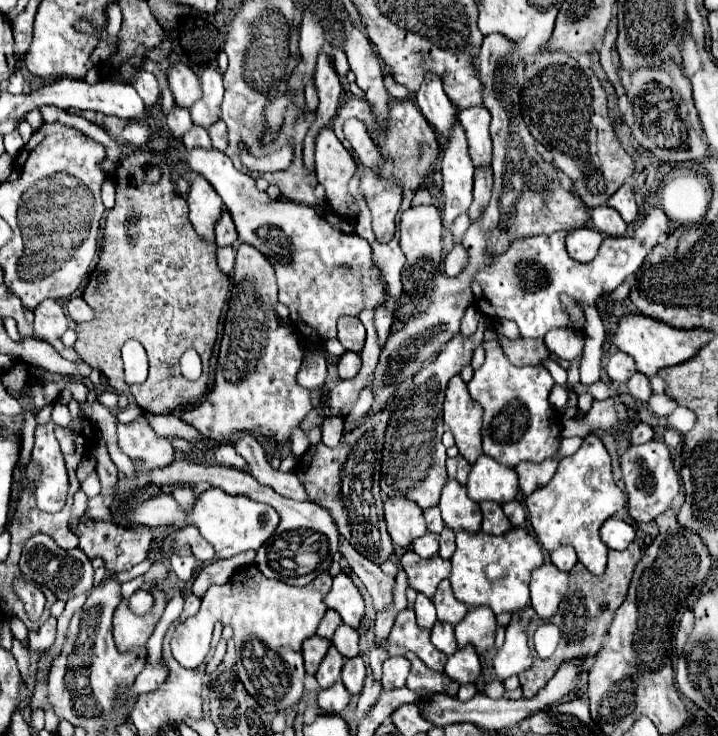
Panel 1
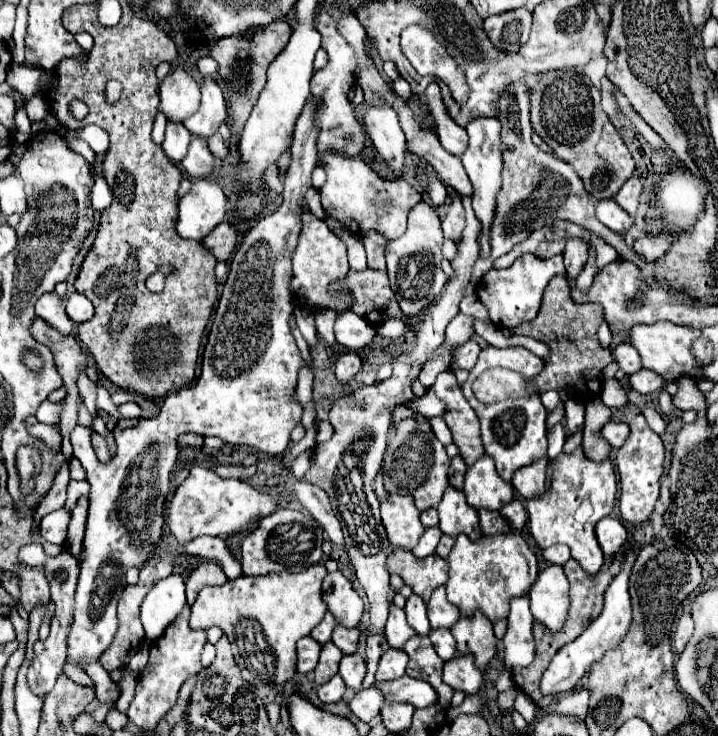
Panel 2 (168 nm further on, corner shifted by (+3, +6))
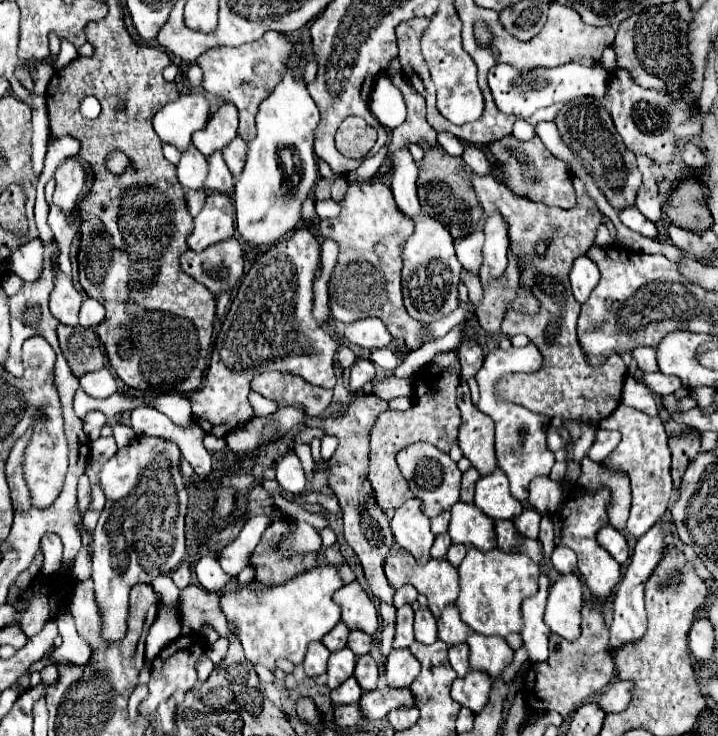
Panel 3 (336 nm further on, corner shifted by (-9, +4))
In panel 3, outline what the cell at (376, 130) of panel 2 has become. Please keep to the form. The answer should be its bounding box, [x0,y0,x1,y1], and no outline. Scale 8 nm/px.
[392,144,420,216]

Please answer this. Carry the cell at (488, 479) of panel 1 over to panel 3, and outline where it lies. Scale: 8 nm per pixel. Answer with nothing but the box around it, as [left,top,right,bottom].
[474,468,524,520]

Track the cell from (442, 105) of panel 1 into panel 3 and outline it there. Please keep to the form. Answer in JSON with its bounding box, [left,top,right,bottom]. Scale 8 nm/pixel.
[462,146,492,174]

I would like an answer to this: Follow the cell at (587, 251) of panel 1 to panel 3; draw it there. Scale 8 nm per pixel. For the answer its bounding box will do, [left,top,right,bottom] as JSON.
[570,256,600,304]

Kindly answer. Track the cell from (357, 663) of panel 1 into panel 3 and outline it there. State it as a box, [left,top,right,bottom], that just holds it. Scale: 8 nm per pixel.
[354,654,378,692]

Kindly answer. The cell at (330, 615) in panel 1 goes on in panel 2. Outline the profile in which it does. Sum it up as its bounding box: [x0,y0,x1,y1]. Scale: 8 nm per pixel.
[312,612,336,644]

